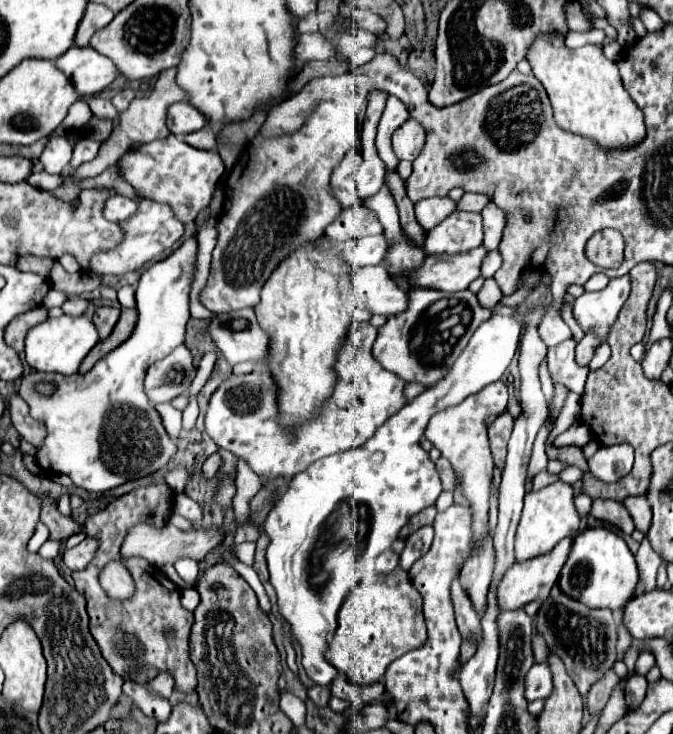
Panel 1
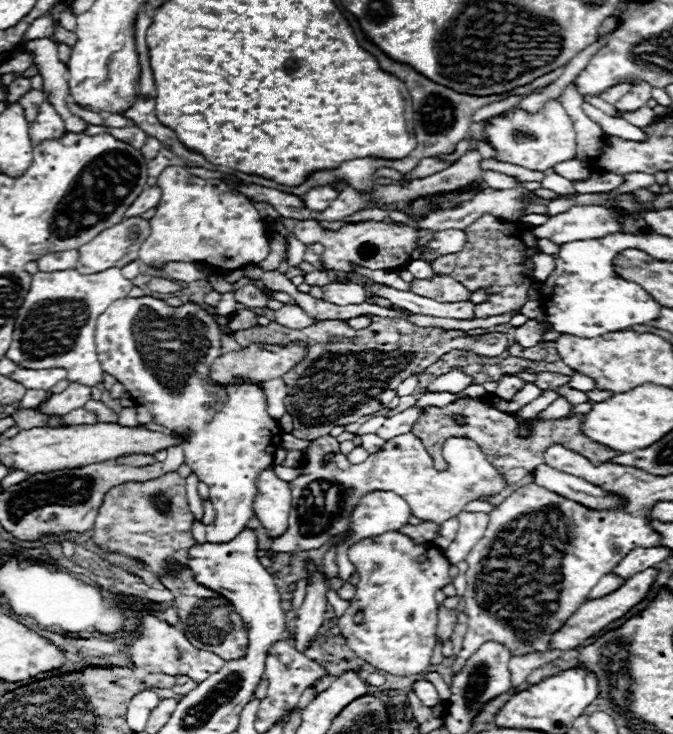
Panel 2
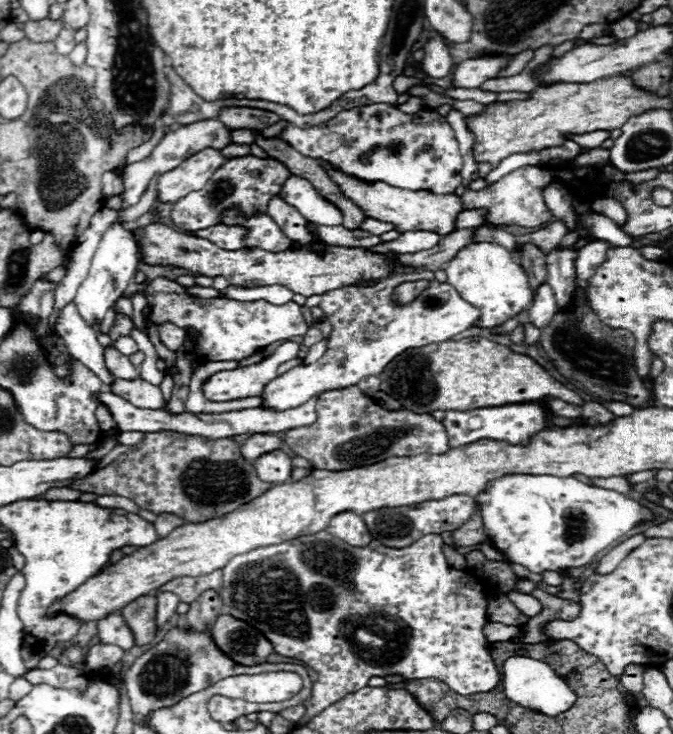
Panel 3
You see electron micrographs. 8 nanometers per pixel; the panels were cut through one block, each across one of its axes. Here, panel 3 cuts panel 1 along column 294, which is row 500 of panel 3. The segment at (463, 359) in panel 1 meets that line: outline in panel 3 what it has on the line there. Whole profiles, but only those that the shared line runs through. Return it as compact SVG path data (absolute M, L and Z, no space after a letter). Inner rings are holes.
M506 474L496 478L486 486L484 492L476 496L476 506L480 508L484 530L490 544L500 550L510 562L526 566L530 572L542 574L544 570L560 568L580 568L586 566L600 550L608 548L614 540L622 538L628 530L636 528L642 522L654 520L654 512L642 506L638 500L628 498L616 490L606 490L598 486L588 486L576 478L558 478L558 476L522 476Z

